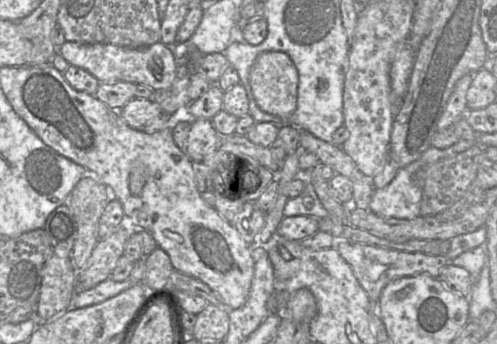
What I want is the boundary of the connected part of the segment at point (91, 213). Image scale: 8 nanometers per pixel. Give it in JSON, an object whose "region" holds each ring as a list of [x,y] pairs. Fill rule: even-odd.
{"region":[[[82,178],[70,193],[66,205],[72,210],[77,223],[77,237],[70,253],[75,270],[81,269],[91,256],[94,247],[100,240],[98,235],[100,217],[105,207],[115,199],[116,195],[110,186],[91,178]]]}

